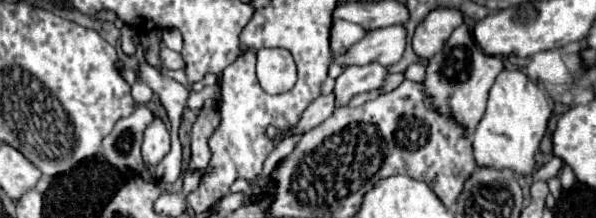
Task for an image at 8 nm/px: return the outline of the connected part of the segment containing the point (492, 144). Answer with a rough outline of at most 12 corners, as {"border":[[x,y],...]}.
{"border":[[503,69],[473,133],[477,165],[533,173],[551,107]]}

